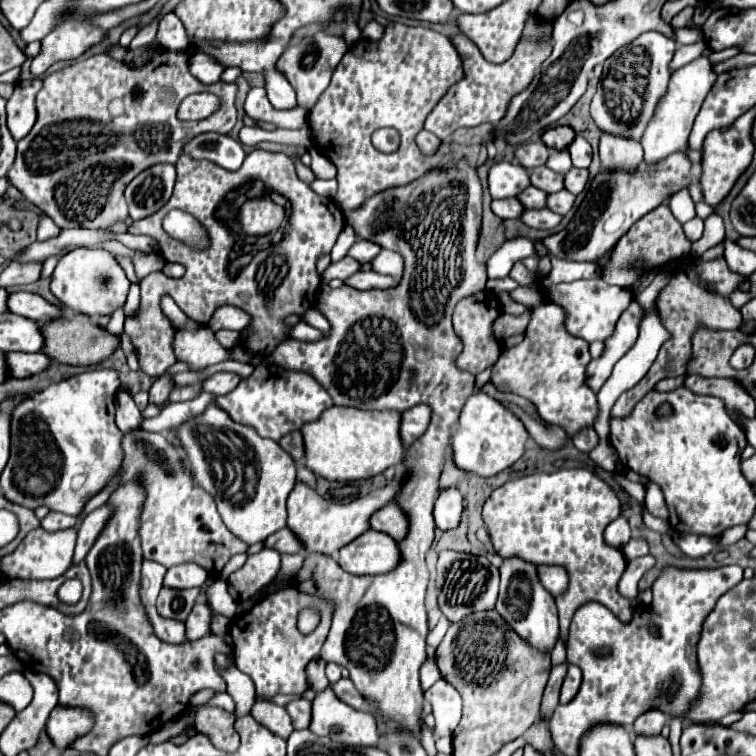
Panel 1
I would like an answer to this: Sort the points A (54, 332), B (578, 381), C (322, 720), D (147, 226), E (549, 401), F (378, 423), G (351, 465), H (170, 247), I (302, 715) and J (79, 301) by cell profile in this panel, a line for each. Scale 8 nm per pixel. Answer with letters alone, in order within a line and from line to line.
A
B E
C
D H
F G
I
J

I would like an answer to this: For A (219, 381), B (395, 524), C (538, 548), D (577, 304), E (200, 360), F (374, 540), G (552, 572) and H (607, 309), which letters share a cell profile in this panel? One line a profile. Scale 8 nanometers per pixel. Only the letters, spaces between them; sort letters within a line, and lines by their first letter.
A
B
C
D H
E
F
G

